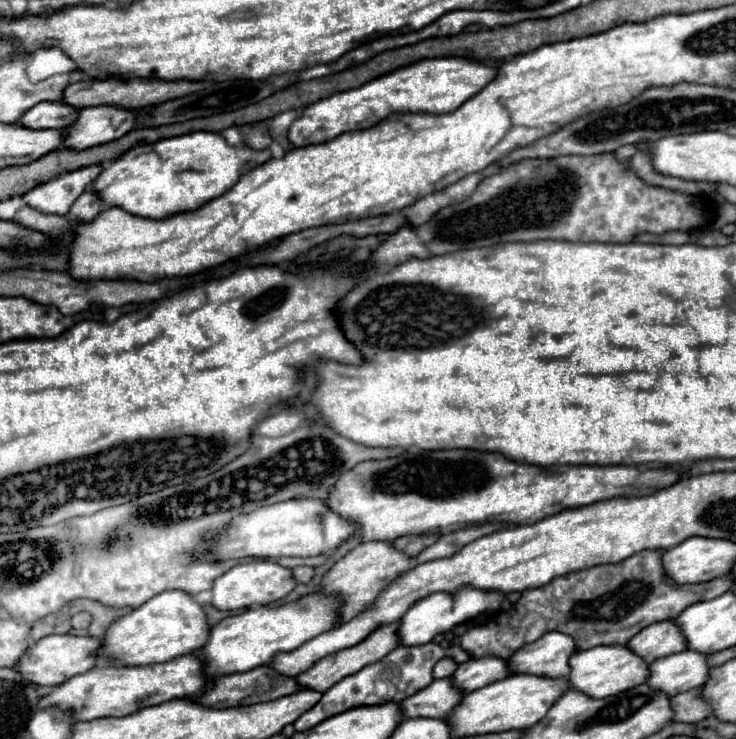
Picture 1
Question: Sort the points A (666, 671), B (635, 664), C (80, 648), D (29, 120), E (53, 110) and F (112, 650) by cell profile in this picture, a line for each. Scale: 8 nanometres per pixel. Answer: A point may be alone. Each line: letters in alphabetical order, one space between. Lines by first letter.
A
B
C
D E
F

